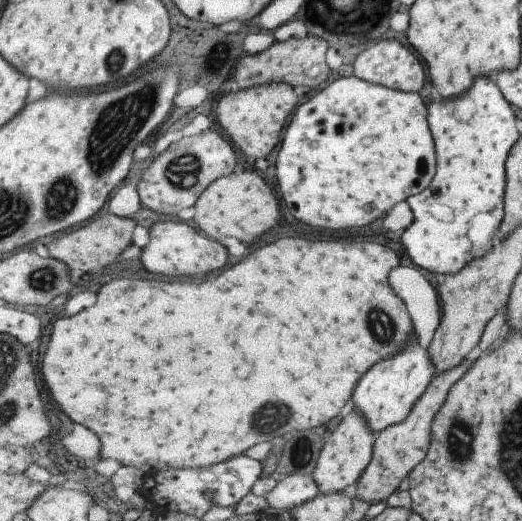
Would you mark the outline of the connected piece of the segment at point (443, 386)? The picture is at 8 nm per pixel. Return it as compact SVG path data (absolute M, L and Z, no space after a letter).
M475 356L466 358L457 368L447 374L436 375L424 395L417 401L412 413L405 422L390 426L377 435L374 455L357 483L356 498L366 503L384 501L395 491L409 473L424 461L432 443L433 423L449 397L453 385L462 379L475 364Z

